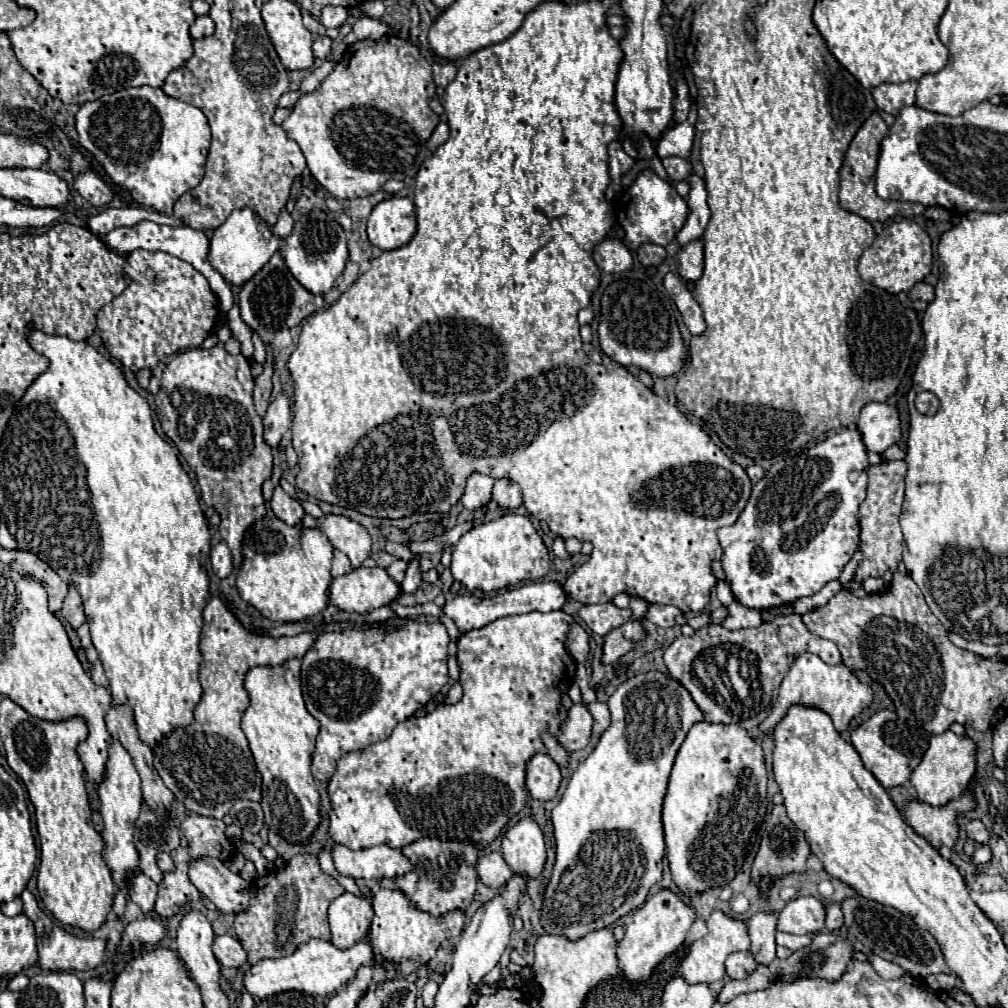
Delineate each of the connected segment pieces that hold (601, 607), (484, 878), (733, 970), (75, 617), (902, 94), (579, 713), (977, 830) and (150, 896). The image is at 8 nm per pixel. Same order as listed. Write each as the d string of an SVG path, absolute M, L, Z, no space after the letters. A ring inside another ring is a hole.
M613 602L583 606L579 610L579 618L599 636L605 636L605 634L609 634L609 630L625 624L629 620L629 616L631 616L629 608L621 610Z
M491 852L491 854L487 854L479 860L477 874L479 874L479 878L485 886L503 888L513 872L511 872L511 868L507 866L507 862L503 860L503 856L499 852Z
M733 952L727 958L725 968L727 968L727 976L741 980L741 978L747 978L757 968L757 962L749 952Z
M69 586L69 594L67 594L65 602L63 602L61 614L63 614L63 618L65 618L73 628L79 628L79 626L85 622L83 602L81 602L79 592L77 592L73 586Z
M885 82L873 90L873 98L877 108L895 116L903 106L915 104L915 88L917 82L901 82L901 84Z
M573 704L565 724L561 726L561 734L557 736L559 744L571 752L581 750L589 744L593 728L593 716L585 704Z
M971 820L971 822L967 822L965 832L967 832L967 838L969 838L969 840L979 842L979 844L987 844L987 840L989 840L989 832L987 832L987 828L983 826L981 820Z
M143 872L135 874L135 878L129 884L129 898L145 912L153 912L155 906L155 898L157 898L157 884L145 876Z

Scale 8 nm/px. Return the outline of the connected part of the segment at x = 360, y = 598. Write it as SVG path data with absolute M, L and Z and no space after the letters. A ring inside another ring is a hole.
M357 568L339 576L329 586L331 602L347 612L371 612L391 604L401 594L401 586L383 568Z

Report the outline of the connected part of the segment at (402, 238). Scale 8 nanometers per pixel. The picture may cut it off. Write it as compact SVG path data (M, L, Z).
M391 196L381 200L367 222L367 234L379 250L395 250L405 246L415 234L415 206L411 198Z

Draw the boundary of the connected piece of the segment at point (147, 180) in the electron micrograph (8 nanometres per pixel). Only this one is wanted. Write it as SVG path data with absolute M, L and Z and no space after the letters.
M127 88L109 96L101 96L93 102L85 102L75 114L75 124L79 132L79 144L105 168L113 182L129 190L139 204L151 206L157 212L171 216L177 198L195 188L205 174L205 160L211 144L211 130L205 114L191 104L167 96L161 88Z

